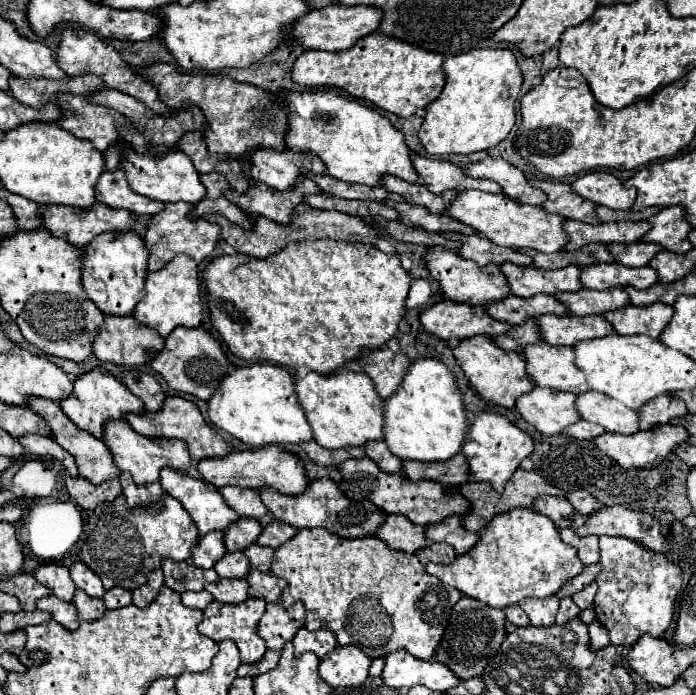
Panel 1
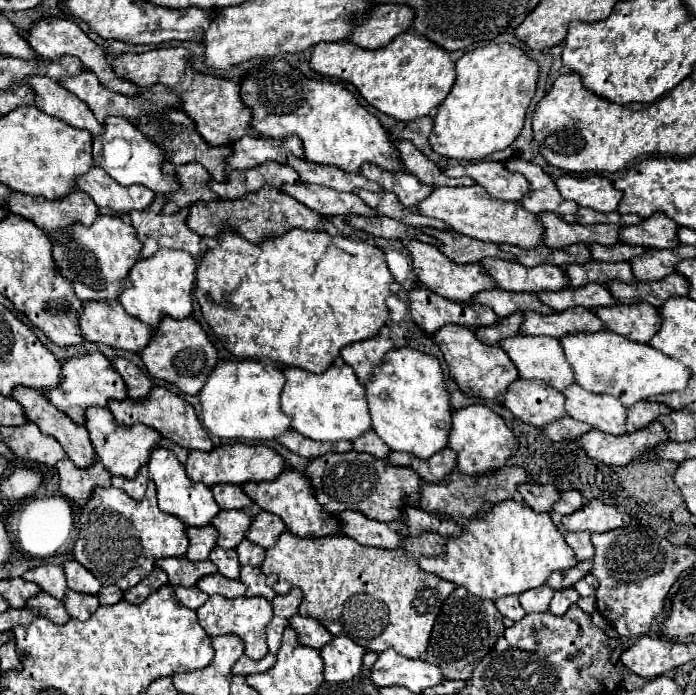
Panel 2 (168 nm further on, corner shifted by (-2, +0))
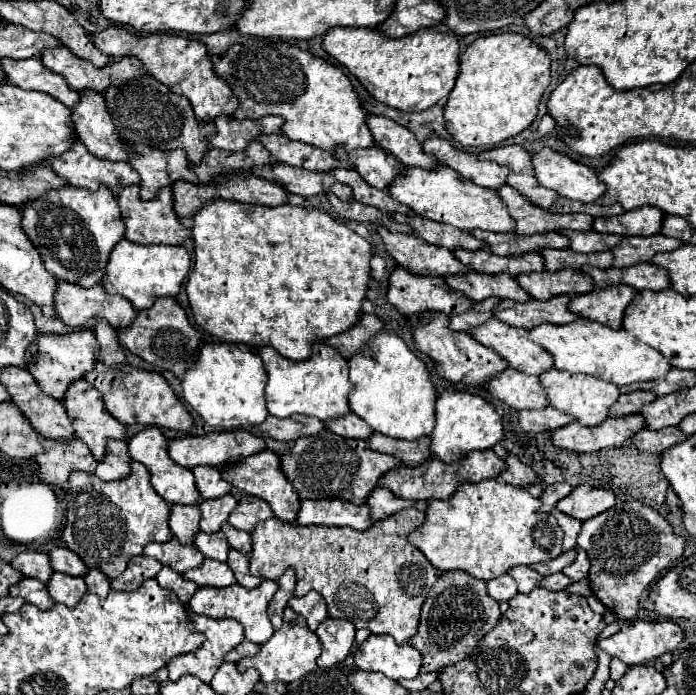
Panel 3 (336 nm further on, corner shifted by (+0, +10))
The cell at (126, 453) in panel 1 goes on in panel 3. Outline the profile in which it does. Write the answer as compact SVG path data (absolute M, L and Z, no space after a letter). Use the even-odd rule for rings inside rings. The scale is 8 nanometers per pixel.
M86 379L76 381L74 385L70 385L70 389L66 391L66 397L64 397L64 405L66 405L70 417L74 417L76 437L82 439L82 441L90 447L92 455L94 455L98 461L102 461L104 455L108 453L108 447L106 447L106 445L108 445L110 439L120 439L120 441L128 441L128 439L130 439L130 437L126 435L126 425L120 423L118 419L114 419L114 417L106 411L100 393L98 393Z

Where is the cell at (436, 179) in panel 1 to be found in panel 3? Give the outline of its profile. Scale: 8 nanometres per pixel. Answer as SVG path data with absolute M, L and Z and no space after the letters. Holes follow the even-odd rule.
M368 115L366 119L376 143L390 155L394 155L398 161L402 161L406 167L422 167L422 169L438 169L438 161L422 151L420 141L414 137L414 133L386 117Z

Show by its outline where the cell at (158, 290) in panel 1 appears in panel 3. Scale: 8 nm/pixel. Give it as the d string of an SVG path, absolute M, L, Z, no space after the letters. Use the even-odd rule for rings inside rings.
M122 239L112 251L102 285L108 289L108 293L126 297L138 311L142 311L150 309L156 297L176 297L190 273L190 265L192 259L182 245L136 245Z

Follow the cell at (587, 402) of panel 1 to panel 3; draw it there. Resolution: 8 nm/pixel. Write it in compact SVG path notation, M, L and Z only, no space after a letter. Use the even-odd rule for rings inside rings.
M550 369L548 373L542 373L540 381L546 387L546 393L550 397L552 407L574 415L582 425L588 425L588 427L606 421L610 415L610 407L618 401L618 395L620 395L620 389L616 385L610 385L598 377L572 375L572 373L558 371L558 369Z

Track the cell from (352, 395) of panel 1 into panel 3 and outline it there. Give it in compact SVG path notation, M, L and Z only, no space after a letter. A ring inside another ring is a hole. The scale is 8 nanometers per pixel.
M316 345L308 361L286 359L270 347L260 347L258 355L262 357L264 367L268 371L266 401L270 415L286 419L290 415L300 413L306 417L316 417L320 421L328 421L350 413L348 393L352 391L352 383L348 379L348 361L338 351L330 349L330 345Z

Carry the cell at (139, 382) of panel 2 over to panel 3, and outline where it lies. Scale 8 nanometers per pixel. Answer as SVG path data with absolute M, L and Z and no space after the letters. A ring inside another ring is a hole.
M96 321L96 337L100 343L98 349L98 357L100 361L104 361L104 365L114 367L114 365L126 365L126 357L124 357L124 349L118 343L116 337L116 329L112 329L110 325L106 325L106 321Z

